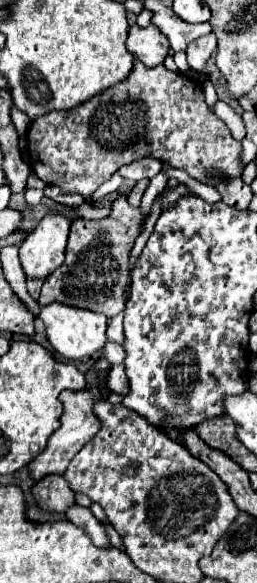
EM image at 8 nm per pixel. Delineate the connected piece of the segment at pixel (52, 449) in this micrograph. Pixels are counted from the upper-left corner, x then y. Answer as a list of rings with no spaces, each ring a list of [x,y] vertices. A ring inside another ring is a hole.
[[[99,358],[93,368],[85,374],[87,376],[87,390],[81,390],[81,392],[73,392],[73,390],[65,390],[61,394],[61,402],[65,406],[65,412],[63,412],[63,418],[61,418],[61,426],[59,430],[49,438],[47,442],[47,448],[43,450],[43,454],[39,454],[39,458],[33,458],[29,462],[29,476],[39,482],[41,478],[45,478],[47,474],[63,474],[71,462],[71,458],[85,446],[87,440],[91,440],[99,430],[101,422],[99,418],[93,414],[93,406],[95,402],[101,402],[101,394],[99,394],[99,388],[97,388],[97,380],[95,380],[95,372],[97,370],[105,370],[107,372],[107,362],[105,358]],[[103,366],[103,368],[99,368]]]

